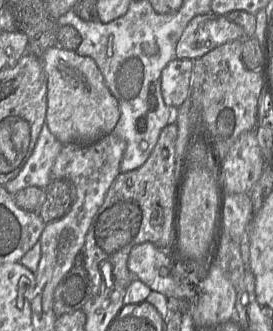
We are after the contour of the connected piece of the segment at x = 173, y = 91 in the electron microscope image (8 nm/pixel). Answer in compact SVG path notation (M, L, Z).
M176 58L163 69L160 77L161 93L171 109L181 106L190 94L193 60Z

